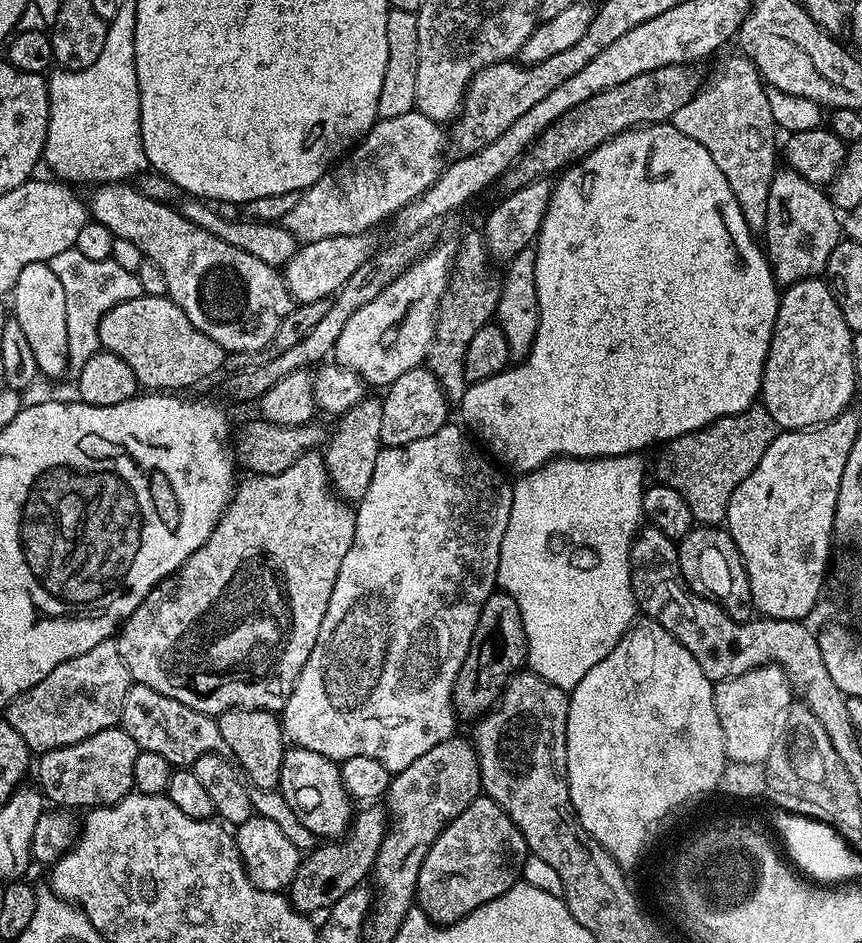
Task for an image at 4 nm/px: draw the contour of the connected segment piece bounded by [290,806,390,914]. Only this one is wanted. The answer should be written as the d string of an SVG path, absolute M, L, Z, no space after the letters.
M364 806L355 813L354 819L342 838L333 839L331 842L321 843L311 849L301 859L296 877L292 879L290 899L298 911L305 914L312 912L323 913L331 908L342 894L350 894L350 890L361 887L364 879L369 879L370 873L376 867L376 855L388 832L390 819L387 811L380 806Z

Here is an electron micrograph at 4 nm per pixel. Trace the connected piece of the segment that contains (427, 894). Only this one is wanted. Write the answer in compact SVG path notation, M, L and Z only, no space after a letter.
M481 794L474 802L470 802L470 806L466 806L466 810L462 810L462 814L458 814L458 818L448 823L430 846L418 874L415 903L434 924L447 926L458 922L466 914L478 910L486 902L506 894L506 890L515 886L523 877L528 855L528 843L522 830L514 826L514 822L508 817L506 810L498 806L498 802Z

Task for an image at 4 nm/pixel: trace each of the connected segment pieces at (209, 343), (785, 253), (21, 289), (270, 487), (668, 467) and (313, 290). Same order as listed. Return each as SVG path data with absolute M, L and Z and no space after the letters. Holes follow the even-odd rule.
M142 295L116 304L100 319L98 334L101 349L118 354L118 358L134 370L137 385L144 387L145 384L148 390L188 390L191 384L214 375L216 371L219 373L224 366L224 348L218 346L214 338L206 338L206 334L202 334L202 330L198 330L198 326L194 326L194 322L190 322L190 318L186 318L186 314L182 314L179 306L167 296Z
M781 167L770 182L770 198L766 198L766 226L762 229L766 255L772 273L776 275L777 285L787 286L819 277L827 269L830 254L834 254L834 246L838 246L841 239L842 220L838 210L832 205L829 193L819 184L806 182L806 178L802 178L802 174L794 169Z
M30 262L18 274L16 285L10 293L11 311L18 326L34 350L34 362L38 362L40 376L60 376L68 372L68 343L66 342L66 290L58 282L51 263ZM16 311L16 312L15 312Z
M319 451L307 452L292 466L286 466L280 474L262 476L252 474L249 480L241 479L232 501L222 514L222 518L214 526L210 538L176 572L172 572L164 580L159 580L146 594L146 598L120 625L115 637L118 654L132 675L135 683L150 686L150 690L158 690L158 694L166 694L166 698L174 698L174 702L182 702L182 706L190 706L194 710L217 717L227 708L261 708L267 712L283 713L286 702L294 690L294 682L298 674L302 674L302 666L306 666L306 658L310 658L310 650L314 650L314 642L318 642L318 630L322 630L322 618L326 618L326 606L330 602L330 594L334 590L334 582L338 578L338 570L342 570L342 562L354 542L356 514L353 505L340 496L332 488L328 471L324 468L324 458Z
M757 402L738 414L718 418L714 423L670 440L659 449L654 471L659 483L670 486L686 498L693 521L700 526L716 526L728 515L734 490L758 466L762 454L774 442L778 429L774 418Z
M368 232L346 234L338 238L322 238L318 242L304 242L282 269L284 284L297 305L335 297L345 282L377 251L378 245Z

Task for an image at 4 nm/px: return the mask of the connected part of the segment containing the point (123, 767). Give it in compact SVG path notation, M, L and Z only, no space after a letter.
M122 726L98 730L82 742L55 748L39 757L40 765L35 765L34 776L40 779L39 791L44 793L45 801L54 803L64 810L91 810L106 808L116 804L123 796L133 791L134 758L138 758L139 746L130 738Z

